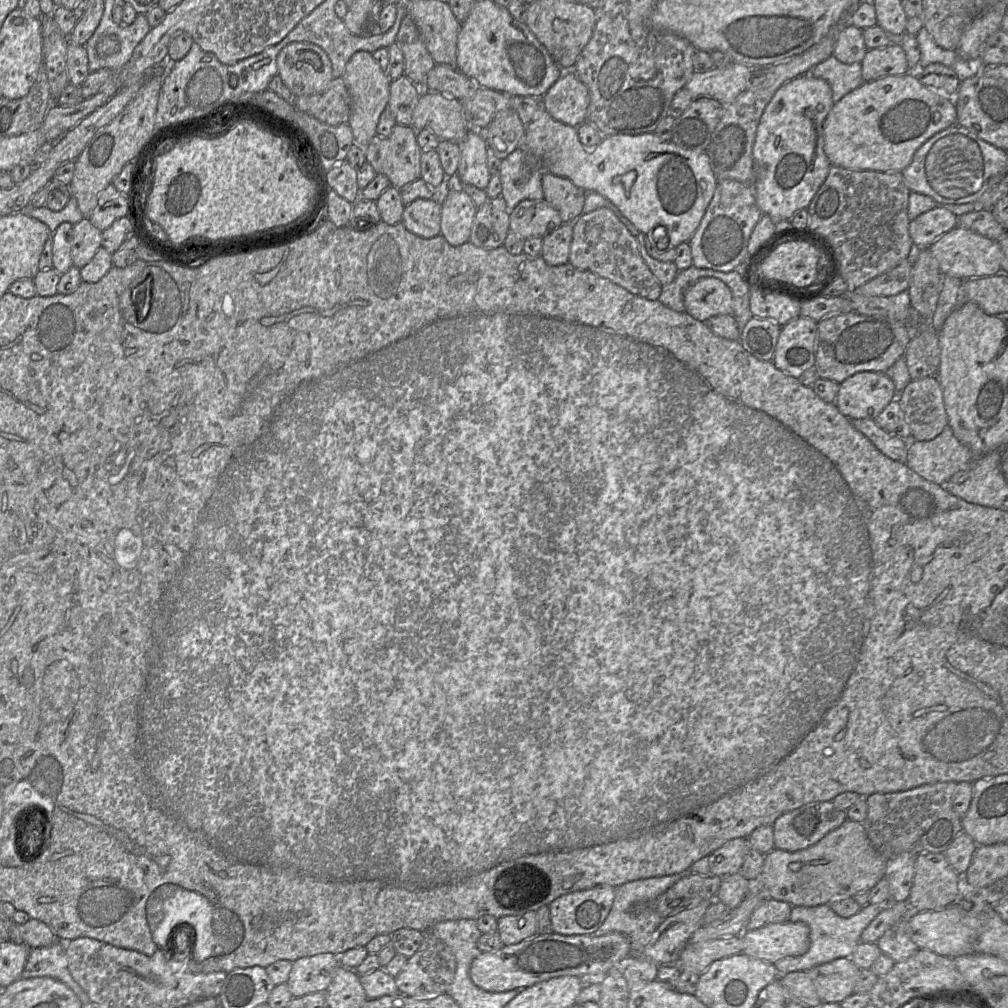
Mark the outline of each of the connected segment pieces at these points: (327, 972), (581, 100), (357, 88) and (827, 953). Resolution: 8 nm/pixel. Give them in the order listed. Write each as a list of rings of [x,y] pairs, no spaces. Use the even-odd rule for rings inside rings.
[[[332,953],[303,957],[292,962],[286,984],[293,998],[325,992],[339,966],[339,956]]]
[[[573,70],[565,71],[543,95],[543,110],[575,128],[586,121],[589,103],[589,91]]]
[[[366,51],[356,52],[346,64],[343,78],[350,95],[350,116],[348,125],[353,133],[354,142],[366,148],[376,135],[382,112],[387,108],[390,97],[390,82],[373,55]]]
[[[868,904],[849,917],[843,918],[837,915],[829,905],[818,906],[793,906],[789,921],[804,922],[810,929],[810,945],[808,950],[798,956],[786,956],[776,961],[774,966],[779,974],[792,971],[806,971],[816,965],[830,962],[837,958],[850,958],[857,945],[861,942],[861,934],[870,922],[884,909],[886,904]]]

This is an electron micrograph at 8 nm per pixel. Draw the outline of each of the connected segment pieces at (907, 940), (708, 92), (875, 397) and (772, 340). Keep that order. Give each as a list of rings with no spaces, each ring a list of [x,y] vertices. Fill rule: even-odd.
[[[909,915],[887,930],[877,945],[882,953],[889,955],[896,963],[914,955],[919,948],[909,936]]]
[[[732,63],[724,68],[715,68],[705,72],[694,72],[684,88],[693,100],[712,98],[721,104],[729,104],[749,87],[754,68]]]
[[[860,371],[839,384],[834,404],[850,420],[875,419],[893,397],[894,384],[885,372]]]
[[[753,316],[741,331],[740,342],[757,359],[772,361],[781,327],[771,319]]]

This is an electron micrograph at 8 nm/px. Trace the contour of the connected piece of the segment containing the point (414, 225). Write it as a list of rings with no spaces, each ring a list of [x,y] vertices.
[[[416,199],[403,210],[402,224],[413,234],[433,238],[440,234],[441,204],[433,199]]]

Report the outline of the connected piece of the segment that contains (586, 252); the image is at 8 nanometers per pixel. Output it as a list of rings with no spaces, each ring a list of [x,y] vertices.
[[[607,208],[582,214],[573,222],[569,263],[609,279],[632,294],[648,300],[657,300],[662,291],[662,285],[640,254],[636,237],[631,235],[626,226]]]

